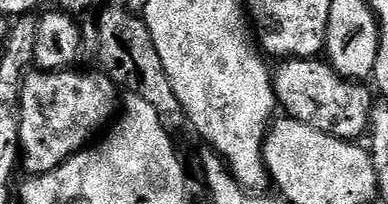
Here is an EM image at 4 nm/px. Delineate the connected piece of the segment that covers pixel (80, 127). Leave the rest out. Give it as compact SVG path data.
M65 68L37 69L29 73L20 87L20 153L23 169L25 166L32 176L48 174L67 158L73 158L117 117L121 102L121 91L103 72L83 74L80 68Z

